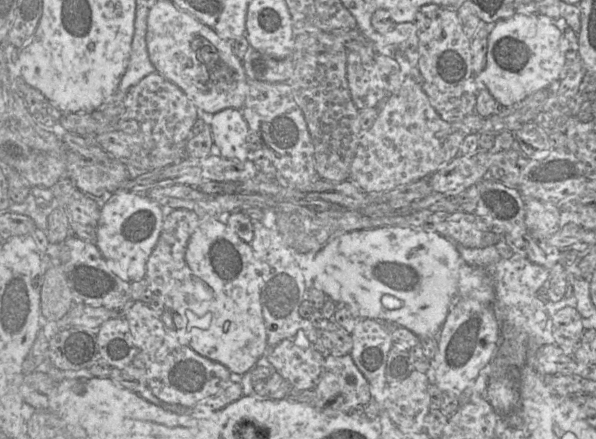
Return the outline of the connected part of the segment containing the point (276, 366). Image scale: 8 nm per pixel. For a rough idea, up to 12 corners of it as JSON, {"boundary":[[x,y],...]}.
{"boundary":[[302,334],[266,353],[298,390],[318,383],[325,356]]}

